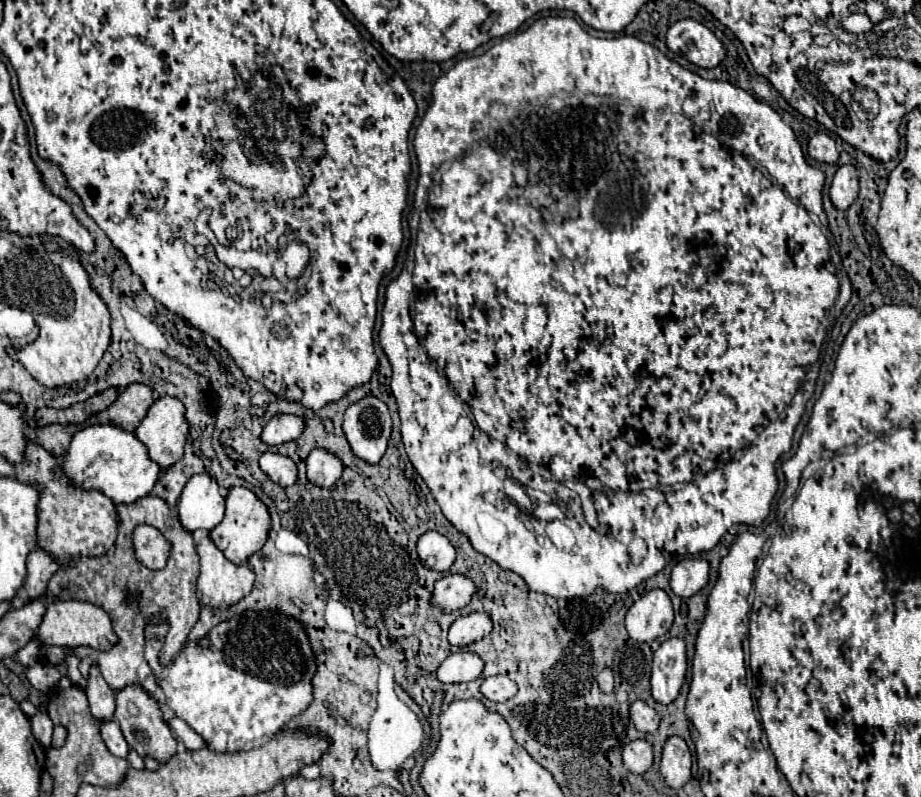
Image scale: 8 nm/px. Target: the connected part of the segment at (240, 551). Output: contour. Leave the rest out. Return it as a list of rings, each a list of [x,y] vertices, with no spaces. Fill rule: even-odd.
[[[237,486],[237,488],[231,488],[227,494],[225,516],[223,516],[221,524],[211,530],[211,540],[231,562],[241,564],[241,562],[249,560],[251,554],[255,554],[257,550],[263,548],[263,544],[267,542],[269,530],[271,530],[271,514],[269,514],[267,506],[257,498],[255,492],[251,492],[249,488]]]

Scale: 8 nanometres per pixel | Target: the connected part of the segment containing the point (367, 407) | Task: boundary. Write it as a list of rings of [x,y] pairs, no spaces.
[[[365,396],[351,404],[345,412],[343,432],[351,450],[369,464],[375,464],[385,454],[391,436],[391,416],[383,400]]]

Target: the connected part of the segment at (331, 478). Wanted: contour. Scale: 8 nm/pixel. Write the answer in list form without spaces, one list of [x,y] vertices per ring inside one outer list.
[[[313,450],[307,456],[307,478],[309,482],[331,488],[343,474],[343,464],[339,462],[339,456],[331,454],[331,450]]]

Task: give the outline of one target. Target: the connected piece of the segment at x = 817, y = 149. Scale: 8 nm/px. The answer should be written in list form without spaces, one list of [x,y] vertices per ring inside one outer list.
[[[823,130],[813,132],[809,136],[809,156],[819,160],[819,162],[835,164],[839,160],[839,152],[835,148],[835,140]]]

